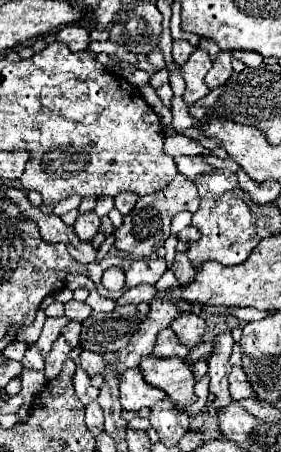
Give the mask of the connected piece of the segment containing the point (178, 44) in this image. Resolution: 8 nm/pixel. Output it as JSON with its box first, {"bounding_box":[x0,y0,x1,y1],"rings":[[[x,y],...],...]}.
{"bounding_box":[172,40,192,66],"rings":[[[176,40],[174,42],[174,46],[172,46],[172,56],[174,56],[174,60],[182,66],[186,60],[188,60],[188,56],[192,54],[192,46],[188,44],[188,42],[184,42],[184,40]]]}

